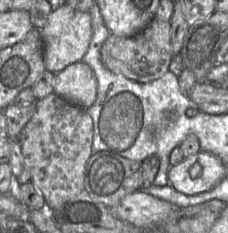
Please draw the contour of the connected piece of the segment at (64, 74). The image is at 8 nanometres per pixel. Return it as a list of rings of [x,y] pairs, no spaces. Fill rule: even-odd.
[[[83,61],[68,65],[55,75],[54,93],[84,109],[97,97],[97,79],[91,67]]]

